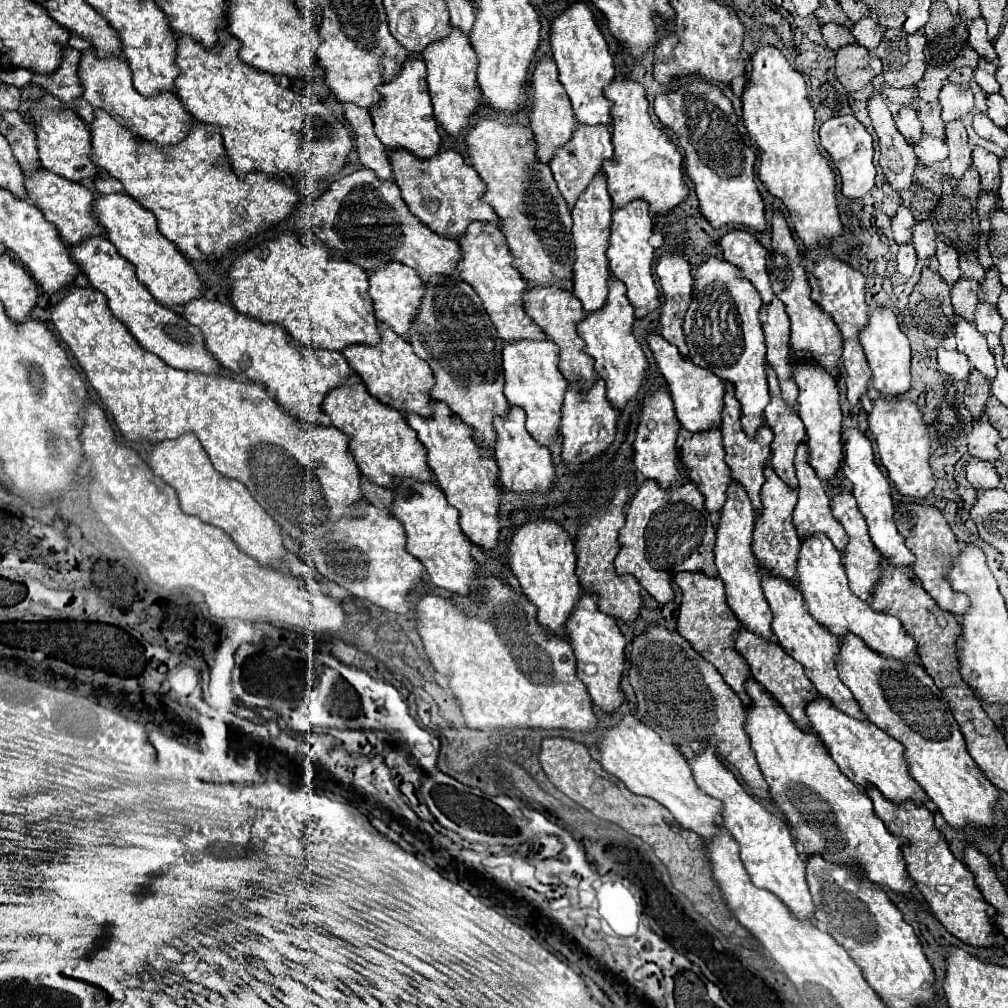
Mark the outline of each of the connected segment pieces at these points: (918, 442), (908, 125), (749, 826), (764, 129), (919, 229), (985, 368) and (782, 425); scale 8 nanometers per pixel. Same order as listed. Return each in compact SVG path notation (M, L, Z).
M880 398L874 402L874 410L868 414L868 424L878 446L880 462L888 470L888 478L896 484L898 492L908 498L926 498L934 490L936 482L932 468L928 466L930 438L918 406L906 398Z
M902 106L898 110L896 126L902 132L902 136L906 136L906 140L910 140L910 144L918 142L918 136L922 136L922 122L912 106Z
M708 748L700 752L692 762L688 762L696 784L712 798L722 802L722 816L724 816L724 828L732 834L732 838L740 846L740 860L744 862L744 868L748 870L752 882L758 888L764 888L772 894L776 894L798 920L810 920L814 922L816 906L812 902L808 884L806 884L806 864L800 860L790 830L784 820L774 816L760 804L754 796L750 796L742 784L734 778L732 772L716 758L714 748Z
M772 46L758 48L756 54L750 58L748 80L746 80L746 88L742 96L742 118L744 118L744 126L750 138L756 140L756 148L760 154L758 176L768 188L768 192L782 200L786 212L790 214L794 230L798 238L804 242L806 250L812 250L820 244L830 244L832 238L842 236L844 228L838 216L838 204L836 204L836 194L834 194L836 176L828 160L818 152L816 142L814 142L814 108L810 106L806 98L806 82L802 74L796 72L788 64L782 52Z
M920 220L914 226L914 236L912 236L912 246L916 248L916 254L922 262L926 262L936 248L936 234L932 228L930 220Z
M958 316L954 326L954 336L958 342L958 350L968 356L972 366L980 370L986 378L994 378L994 356L988 350L986 338L974 328L974 324Z
M766 366L766 370L768 370L768 386L770 386L770 404L764 408L764 418L774 432L770 466L790 488L796 488L794 456L796 456L796 448L806 440L804 424L796 412L786 408L780 396L780 386L774 376L774 370L770 366Z

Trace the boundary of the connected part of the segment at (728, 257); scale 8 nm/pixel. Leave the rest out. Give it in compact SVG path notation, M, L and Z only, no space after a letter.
M732 230L720 240L724 260L738 268L738 278L750 280L760 292L762 302L770 304L774 294L766 274L766 248L744 230Z

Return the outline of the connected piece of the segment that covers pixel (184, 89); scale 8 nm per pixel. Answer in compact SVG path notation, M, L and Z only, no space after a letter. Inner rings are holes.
M220 32L220 42L214 52L206 50L202 44L186 36L180 36L176 58L176 64L182 70L182 74L176 78L178 98L192 112L196 122L214 124L220 128L226 152L232 160L232 168L238 178L246 176L248 172L262 172L276 178L304 176L312 180L336 176L348 164L348 154L354 148L350 130L344 126L344 122L338 120L334 112L326 108L316 96L304 96L282 88L272 74L258 72L250 64L242 62L238 52L240 42L234 40L228 32Z

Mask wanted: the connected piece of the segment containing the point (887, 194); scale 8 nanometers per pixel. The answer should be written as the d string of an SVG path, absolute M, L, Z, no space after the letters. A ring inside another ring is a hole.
M884 182L882 190L884 190L882 210L884 210L884 212L890 216L890 214L894 214L894 210L900 206L900 196L898 196L898 192L894 192L894 190L892 190L892 186L890 186L888 182Z

